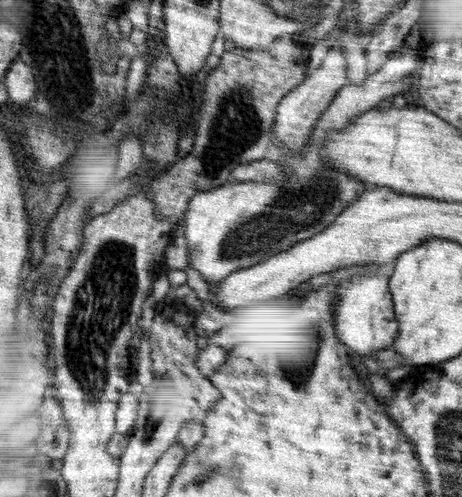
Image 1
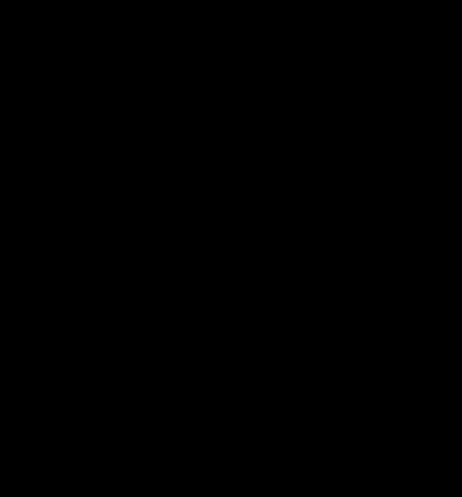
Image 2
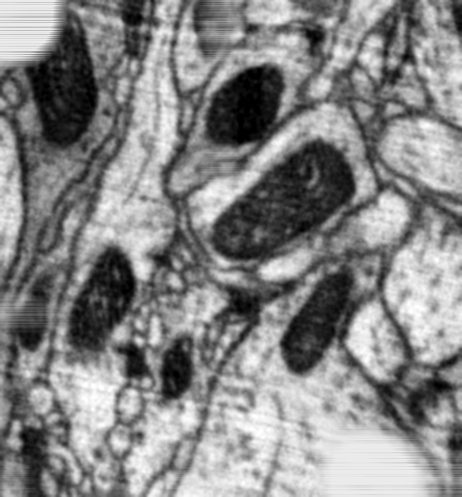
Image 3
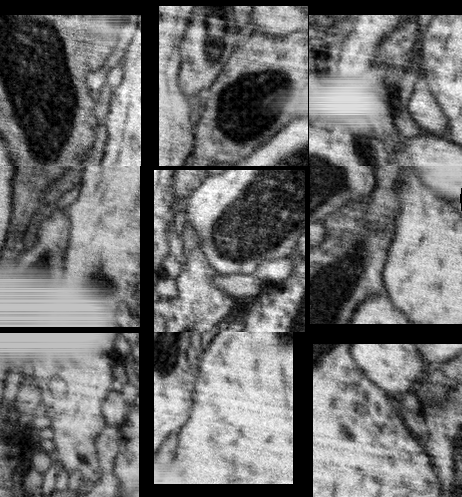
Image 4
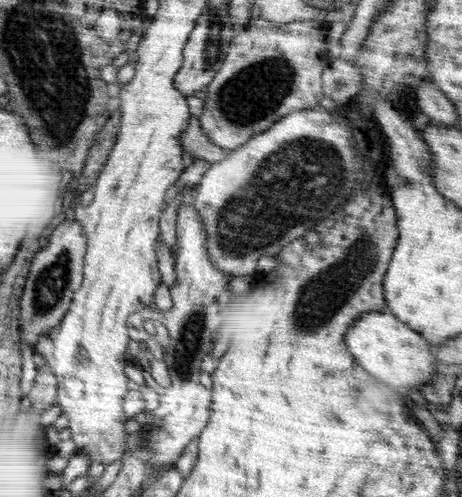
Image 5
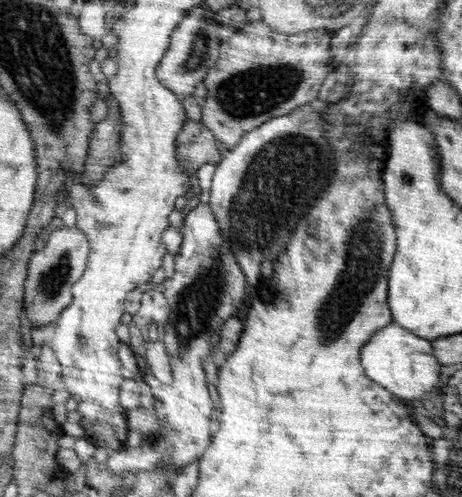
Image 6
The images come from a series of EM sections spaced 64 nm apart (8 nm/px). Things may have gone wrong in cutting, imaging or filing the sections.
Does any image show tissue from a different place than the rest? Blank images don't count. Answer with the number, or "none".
none

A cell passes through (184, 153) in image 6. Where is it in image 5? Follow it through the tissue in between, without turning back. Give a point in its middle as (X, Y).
(196, 144)

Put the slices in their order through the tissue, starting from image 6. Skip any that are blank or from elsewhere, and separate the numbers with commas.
6, 5, 4, 3, 1

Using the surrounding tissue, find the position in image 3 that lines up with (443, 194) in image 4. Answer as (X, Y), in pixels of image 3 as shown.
(446, 196)

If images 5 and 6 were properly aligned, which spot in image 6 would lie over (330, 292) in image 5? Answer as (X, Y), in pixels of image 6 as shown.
(338, 313)

